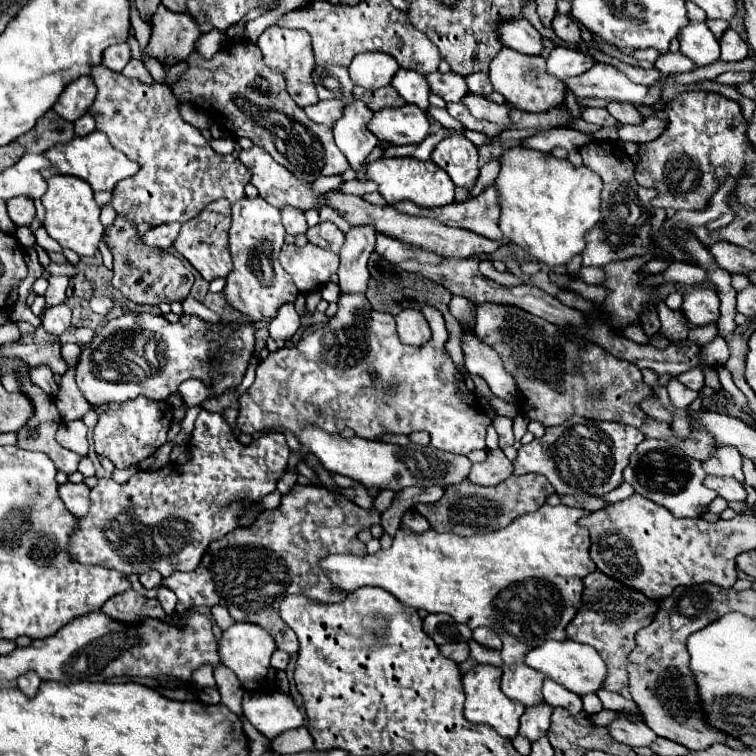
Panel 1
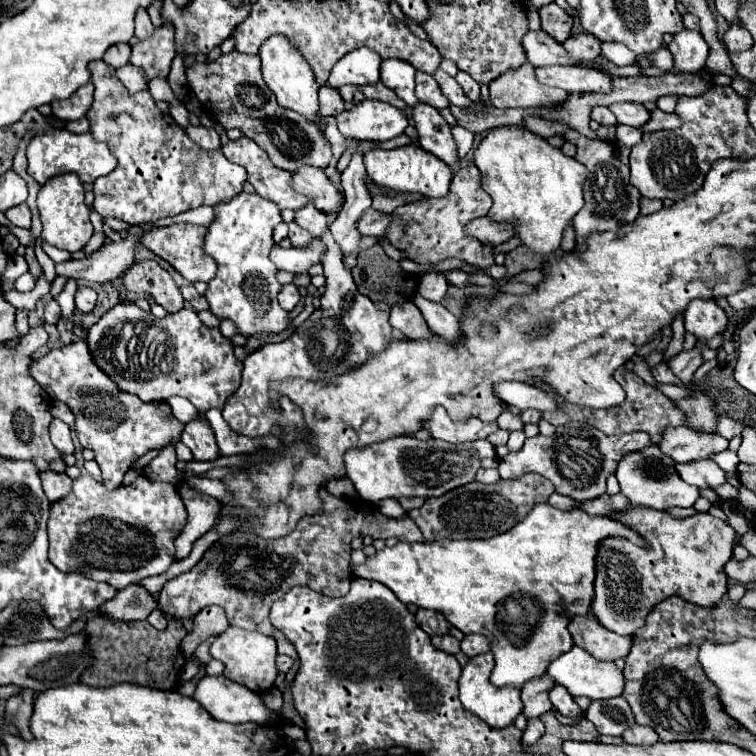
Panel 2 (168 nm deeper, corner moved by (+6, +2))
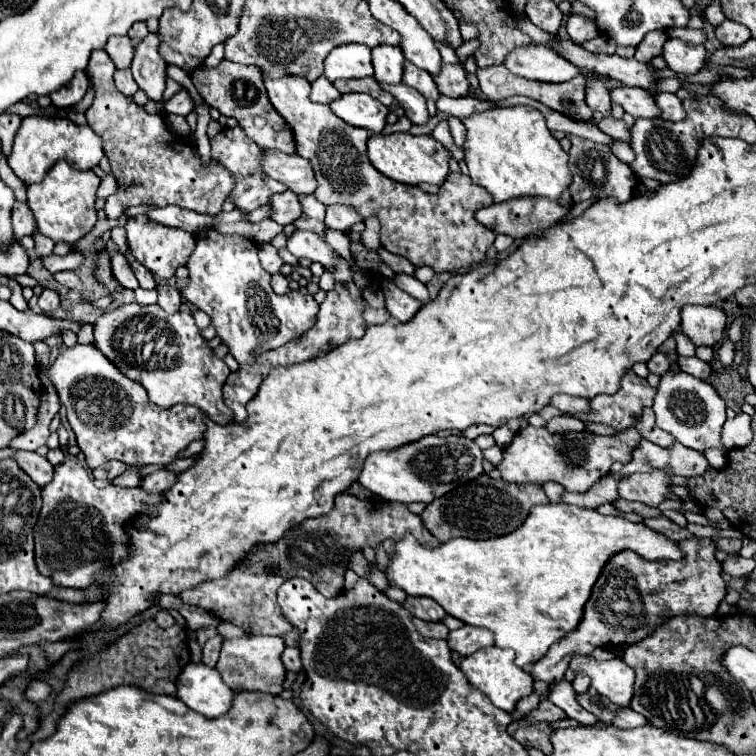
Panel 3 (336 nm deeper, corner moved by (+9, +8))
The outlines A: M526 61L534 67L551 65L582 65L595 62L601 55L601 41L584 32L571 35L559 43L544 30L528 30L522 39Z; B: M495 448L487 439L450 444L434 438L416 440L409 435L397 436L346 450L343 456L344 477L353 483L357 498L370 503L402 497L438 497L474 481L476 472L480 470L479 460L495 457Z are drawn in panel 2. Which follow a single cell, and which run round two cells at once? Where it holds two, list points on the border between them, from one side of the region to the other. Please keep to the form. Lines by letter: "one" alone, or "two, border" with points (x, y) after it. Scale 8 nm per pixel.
A: two, border (562, 43), (561, 45), (564, 50), (571, 57), (582, 63)
B: one

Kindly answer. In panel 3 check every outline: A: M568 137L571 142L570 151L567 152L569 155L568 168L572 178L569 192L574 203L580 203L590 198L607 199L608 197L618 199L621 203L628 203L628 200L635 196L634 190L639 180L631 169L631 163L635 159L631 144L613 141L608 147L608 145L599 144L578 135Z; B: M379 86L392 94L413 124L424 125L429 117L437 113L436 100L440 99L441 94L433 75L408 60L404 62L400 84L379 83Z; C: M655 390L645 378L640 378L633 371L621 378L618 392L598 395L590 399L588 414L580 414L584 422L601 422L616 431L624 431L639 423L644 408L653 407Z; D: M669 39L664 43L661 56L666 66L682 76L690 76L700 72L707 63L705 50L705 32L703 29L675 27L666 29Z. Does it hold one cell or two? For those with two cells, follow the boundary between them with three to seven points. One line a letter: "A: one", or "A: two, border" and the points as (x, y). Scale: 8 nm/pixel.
A: two, border (609, 146), (616, 156), (630, 165)
B: two, border (401, 83), (403, 82), (413, 87), (425, 99), (425, 108), (429, 116)
C: one
D: two, border (670, 38), (678, 37), (690, 43), (700, 43), (702, 45)

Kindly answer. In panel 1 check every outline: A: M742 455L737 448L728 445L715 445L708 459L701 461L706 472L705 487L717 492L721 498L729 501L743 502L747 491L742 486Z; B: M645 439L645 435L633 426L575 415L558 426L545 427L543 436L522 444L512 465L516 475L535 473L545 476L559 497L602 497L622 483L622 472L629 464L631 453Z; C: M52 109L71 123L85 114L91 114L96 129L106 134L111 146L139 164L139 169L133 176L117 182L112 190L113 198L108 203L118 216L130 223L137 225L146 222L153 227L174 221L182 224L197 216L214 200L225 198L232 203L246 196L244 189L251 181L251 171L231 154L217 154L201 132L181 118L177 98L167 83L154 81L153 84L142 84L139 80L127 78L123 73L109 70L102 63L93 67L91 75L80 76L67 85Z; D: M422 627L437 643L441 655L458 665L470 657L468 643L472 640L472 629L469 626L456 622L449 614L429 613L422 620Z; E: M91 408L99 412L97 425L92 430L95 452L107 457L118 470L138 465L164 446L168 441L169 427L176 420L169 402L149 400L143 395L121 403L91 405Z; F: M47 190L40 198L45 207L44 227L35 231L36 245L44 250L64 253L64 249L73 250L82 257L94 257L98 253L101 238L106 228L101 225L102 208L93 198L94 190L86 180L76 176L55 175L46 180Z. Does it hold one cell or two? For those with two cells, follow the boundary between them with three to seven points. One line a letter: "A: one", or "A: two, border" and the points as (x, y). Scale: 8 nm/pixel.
A: two, border (706, 474), (726, 475), (734, 477), (740, 482)
B: one
C: two, border (89, 75), (92, 77), (96, 93), (88, 107), (88, 113)
D: two, border (468, 642), (451, 641), (438, 646)
E: one
F: two, border (44, 226), (44, 229), (63, 249)

